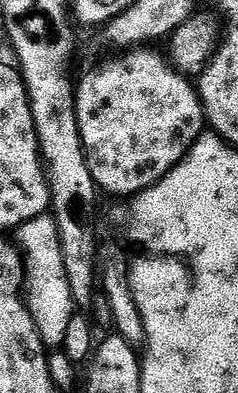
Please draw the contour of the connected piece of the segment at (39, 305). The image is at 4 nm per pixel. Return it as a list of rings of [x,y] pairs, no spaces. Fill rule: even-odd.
[[[44,215],[26,221],[17,230],[19,245],[27,256],[27,297],[25,304],[31,313],[33,323],[48,350],[55,351],[62,346],[69,319],[76,316],[74,299],[70,295],[69,279],[66,278],[65,263],[62,262],[62,247],[59,242],[59,224],[54,216]]]

